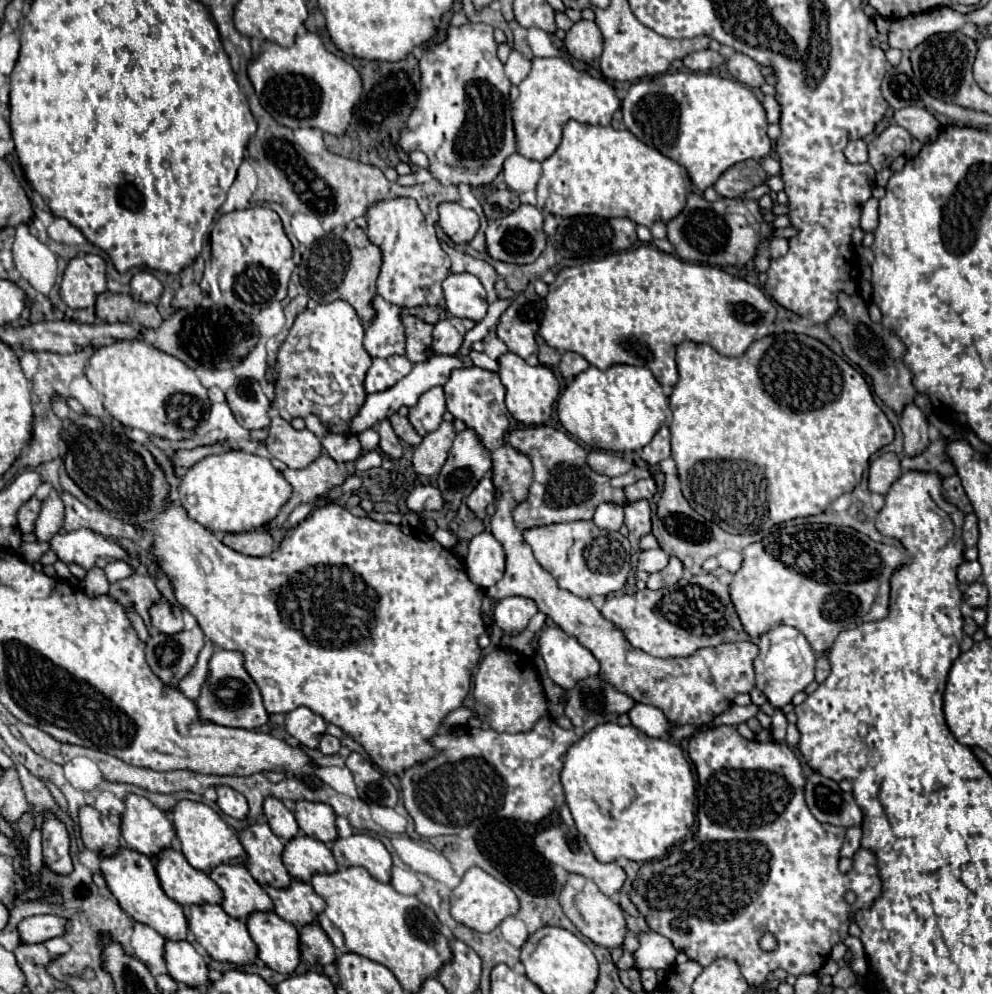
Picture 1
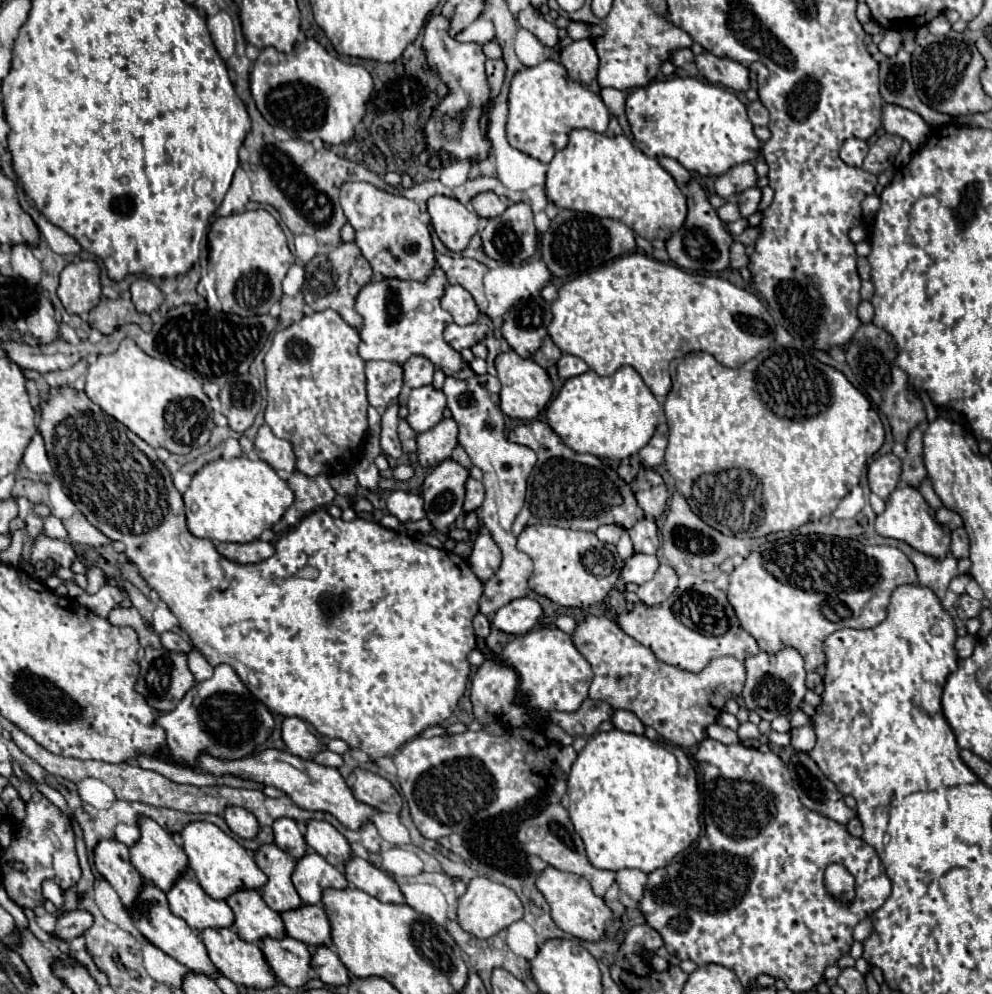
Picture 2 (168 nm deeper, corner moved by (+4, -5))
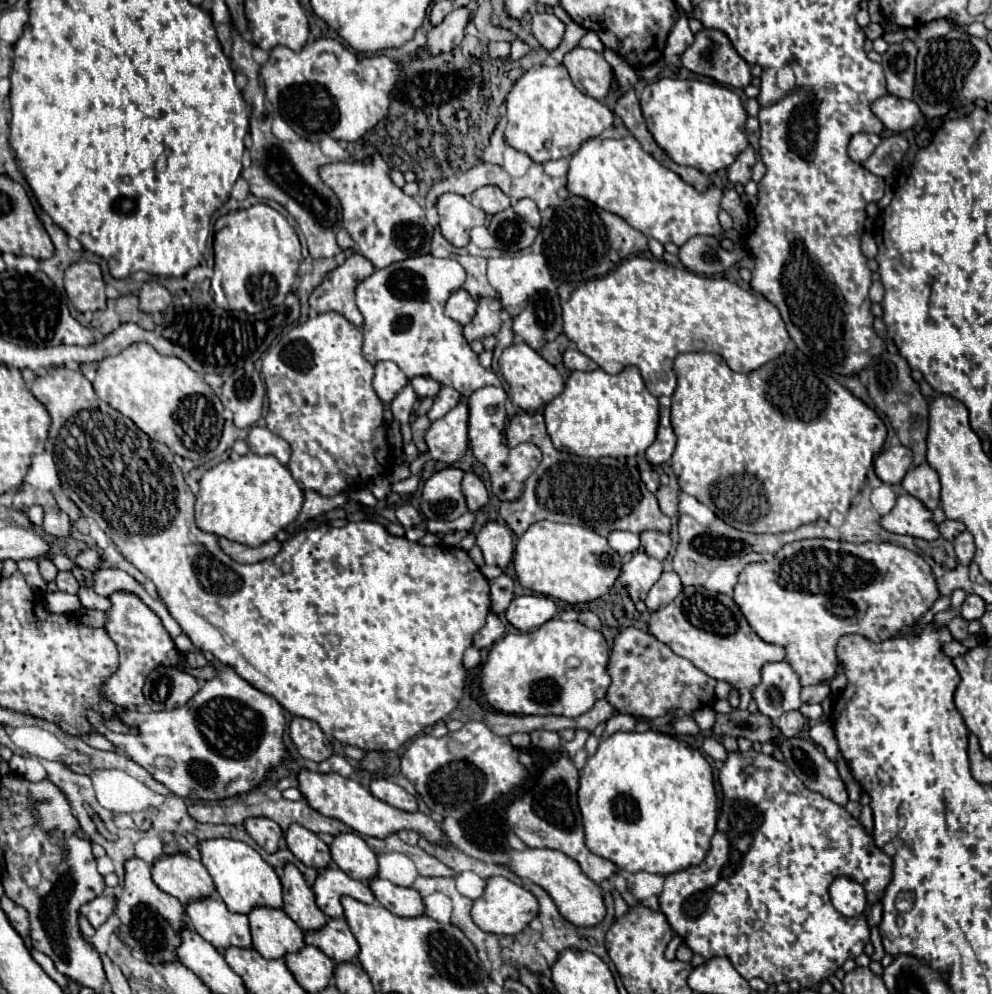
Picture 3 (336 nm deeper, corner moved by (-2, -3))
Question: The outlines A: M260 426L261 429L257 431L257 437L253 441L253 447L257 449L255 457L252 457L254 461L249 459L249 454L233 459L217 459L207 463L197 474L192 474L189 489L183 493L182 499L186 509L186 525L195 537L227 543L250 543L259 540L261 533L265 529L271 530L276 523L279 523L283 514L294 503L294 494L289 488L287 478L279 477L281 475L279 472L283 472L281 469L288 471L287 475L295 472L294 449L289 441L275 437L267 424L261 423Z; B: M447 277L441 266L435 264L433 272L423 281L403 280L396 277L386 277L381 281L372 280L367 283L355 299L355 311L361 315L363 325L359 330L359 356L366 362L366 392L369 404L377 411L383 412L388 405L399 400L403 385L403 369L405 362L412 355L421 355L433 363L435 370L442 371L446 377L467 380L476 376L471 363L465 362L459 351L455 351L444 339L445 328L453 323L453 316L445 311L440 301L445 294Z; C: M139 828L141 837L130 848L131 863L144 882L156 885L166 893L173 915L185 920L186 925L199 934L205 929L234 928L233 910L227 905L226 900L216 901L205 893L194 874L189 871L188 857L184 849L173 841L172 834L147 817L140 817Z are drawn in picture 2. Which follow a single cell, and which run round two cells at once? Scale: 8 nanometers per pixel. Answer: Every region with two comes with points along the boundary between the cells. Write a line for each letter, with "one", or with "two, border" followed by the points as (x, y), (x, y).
A: two, border (255, 457), (266, 460), (279, 471)
B: two, border (366, 362), (379, 359), (395, 362), (401, 366)
C: two, border (188, 871), (186, 870), (173, 883), (166, 894)

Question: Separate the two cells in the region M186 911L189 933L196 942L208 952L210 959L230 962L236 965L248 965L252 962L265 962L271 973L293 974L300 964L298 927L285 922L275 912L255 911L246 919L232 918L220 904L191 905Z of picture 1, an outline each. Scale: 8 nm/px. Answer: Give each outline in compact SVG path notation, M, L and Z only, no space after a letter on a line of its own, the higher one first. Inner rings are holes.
M220 904L191 905L185 911L189 933L208 952L210 959L240 966L257 960L257 945L251 939L244 919L232 918Z
M272 911L251 912L244 922L257 945L257 962L265 962L271 973L293 974L301 960L298 927Z

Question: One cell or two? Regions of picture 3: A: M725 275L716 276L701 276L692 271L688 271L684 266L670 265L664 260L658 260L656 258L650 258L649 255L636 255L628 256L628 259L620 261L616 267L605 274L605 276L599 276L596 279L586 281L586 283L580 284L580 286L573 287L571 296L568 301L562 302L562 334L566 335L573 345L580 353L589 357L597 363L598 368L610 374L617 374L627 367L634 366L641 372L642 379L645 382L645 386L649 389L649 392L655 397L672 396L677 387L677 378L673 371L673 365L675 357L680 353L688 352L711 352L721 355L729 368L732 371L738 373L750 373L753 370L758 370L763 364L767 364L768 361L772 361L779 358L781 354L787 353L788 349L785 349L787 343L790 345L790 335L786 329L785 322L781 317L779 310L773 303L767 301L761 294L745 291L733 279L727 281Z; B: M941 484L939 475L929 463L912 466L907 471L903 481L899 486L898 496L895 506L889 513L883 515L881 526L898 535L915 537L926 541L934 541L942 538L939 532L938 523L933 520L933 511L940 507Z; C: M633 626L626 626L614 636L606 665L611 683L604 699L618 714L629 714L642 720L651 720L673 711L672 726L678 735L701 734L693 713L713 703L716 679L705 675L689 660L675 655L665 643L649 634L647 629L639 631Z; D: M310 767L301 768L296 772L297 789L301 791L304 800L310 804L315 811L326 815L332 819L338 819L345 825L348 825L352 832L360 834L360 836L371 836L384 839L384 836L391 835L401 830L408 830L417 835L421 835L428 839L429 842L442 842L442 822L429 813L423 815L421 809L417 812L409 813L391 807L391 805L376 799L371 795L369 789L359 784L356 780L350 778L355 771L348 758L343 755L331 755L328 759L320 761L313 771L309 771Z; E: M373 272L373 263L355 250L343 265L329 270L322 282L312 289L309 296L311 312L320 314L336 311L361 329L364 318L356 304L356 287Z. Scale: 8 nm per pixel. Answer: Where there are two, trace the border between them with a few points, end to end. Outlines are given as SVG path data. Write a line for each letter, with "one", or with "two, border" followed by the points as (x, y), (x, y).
A: one
B: two, border (899, 489), (901, 488), (908, 494), (912, 494), (932, 511)
C: one
D: two, border (315, 768), (321, 772), (334, 771), (349, 777)
E: one

